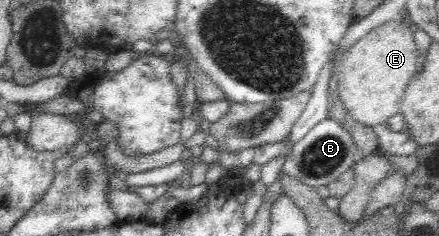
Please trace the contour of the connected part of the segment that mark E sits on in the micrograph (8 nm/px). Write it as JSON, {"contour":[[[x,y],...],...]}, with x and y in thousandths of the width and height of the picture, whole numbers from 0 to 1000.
{"contour":[[[925,81],[852,119],[784,229],[765,288],[770,411],[813,534],[847,542],[879,525],[884,500],[913,475],[911,441],[925,369],[948,314],[952,246],[943,123]]]}

